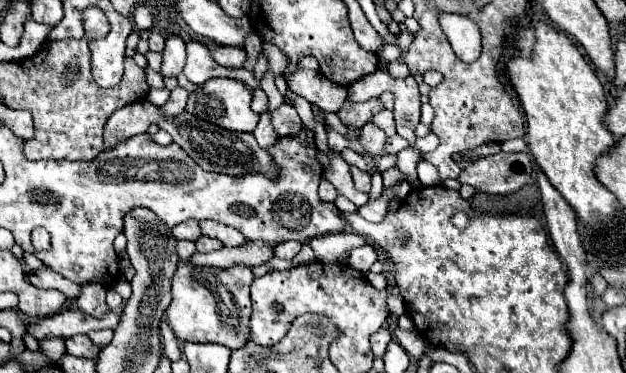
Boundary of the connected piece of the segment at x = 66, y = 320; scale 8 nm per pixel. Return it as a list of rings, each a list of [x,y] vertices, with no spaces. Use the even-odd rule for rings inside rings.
[[[64,309],[62,313],[54,313],[34,325],[30,325],[27,332],[35,339],[44,339],[48,335],[58,335],[58,337],[72,337],[78,333],[90,333],[94,329],[116,329],[120,321],[120,315],[114,311],[108,311],[104,317],[96,319],[90,317],[78,309]]]

